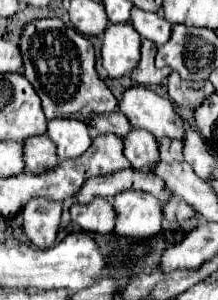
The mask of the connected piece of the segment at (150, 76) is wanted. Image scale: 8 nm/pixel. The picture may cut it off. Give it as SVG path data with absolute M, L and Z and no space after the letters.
M142 40L142 60L138 62L138 66L132 70L132 80L138 84L138 86L156 86L156 84L162 84L164 78L168 78L168 74L172 70L168 68L162 68L158 70L154 66L154 56L156 56L156 44L154 42L148 42L148 40Z

